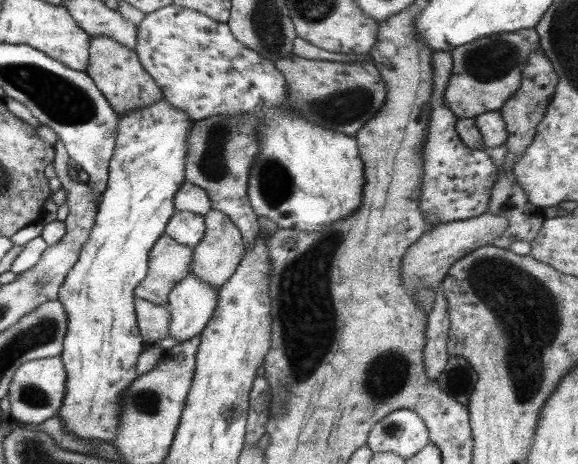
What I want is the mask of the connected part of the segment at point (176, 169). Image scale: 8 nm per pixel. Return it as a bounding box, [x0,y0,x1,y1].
[56,99,191,444]

